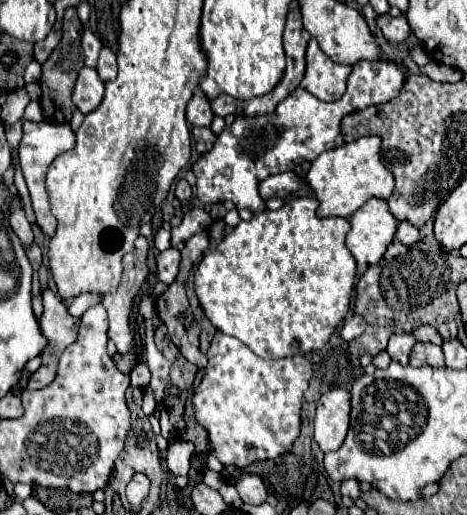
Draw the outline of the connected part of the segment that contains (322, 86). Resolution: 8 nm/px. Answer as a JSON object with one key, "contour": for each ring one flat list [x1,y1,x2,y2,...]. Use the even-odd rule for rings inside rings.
{"contour":[[310,39,306,49,306,75,300,85,322,101,338,101,346,91,346,79,350,71,350,65,334,63,318,47,318,41]]}

